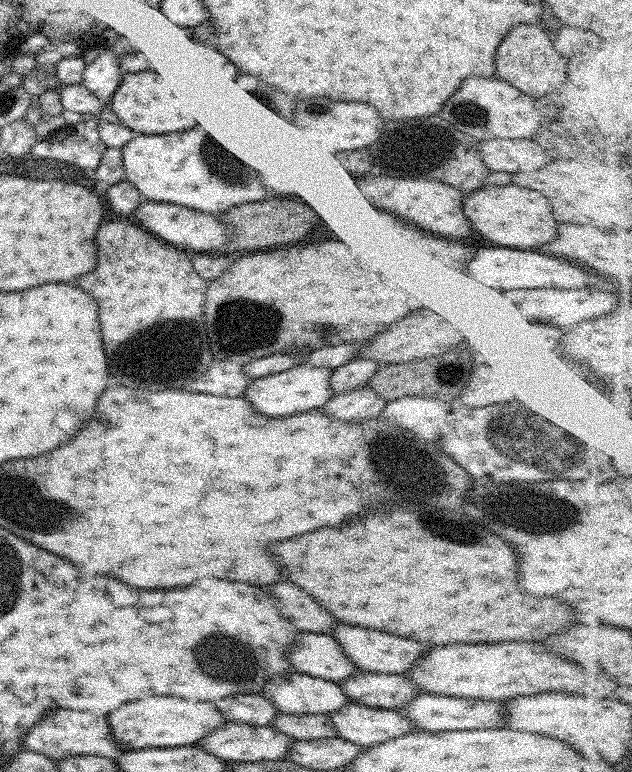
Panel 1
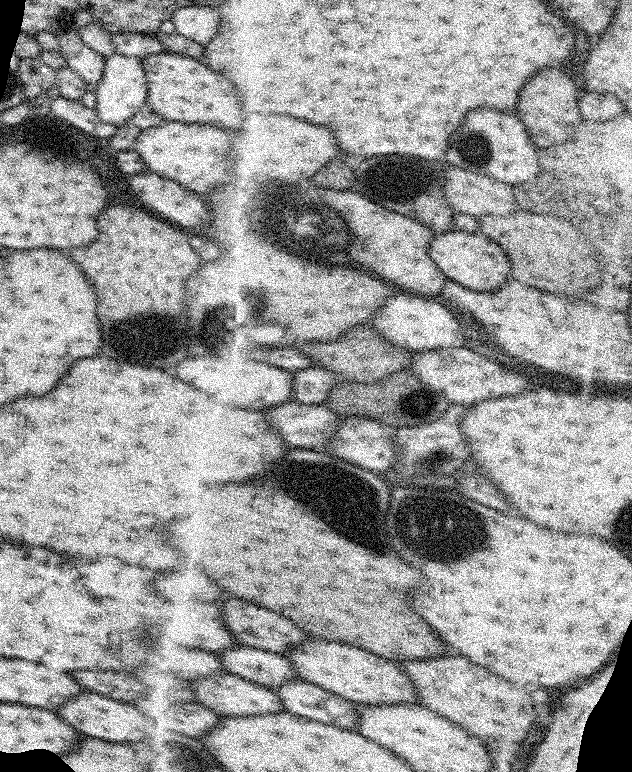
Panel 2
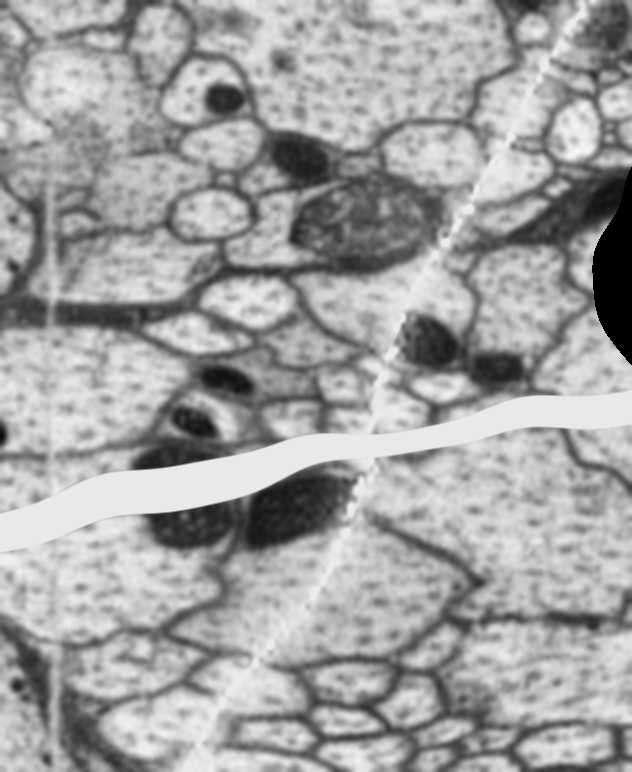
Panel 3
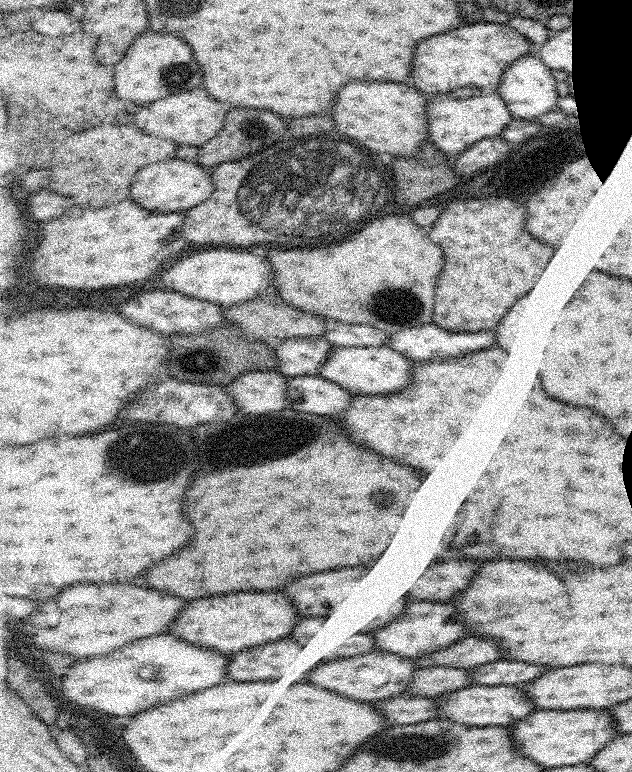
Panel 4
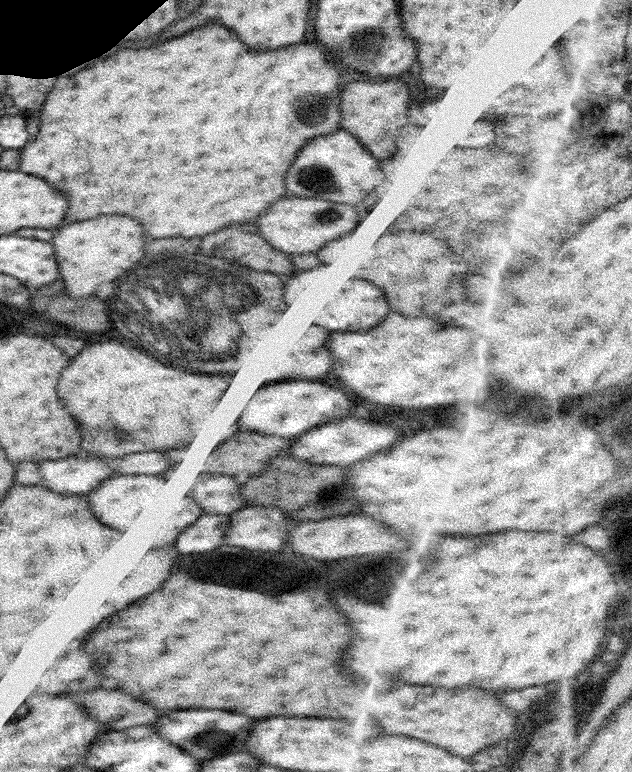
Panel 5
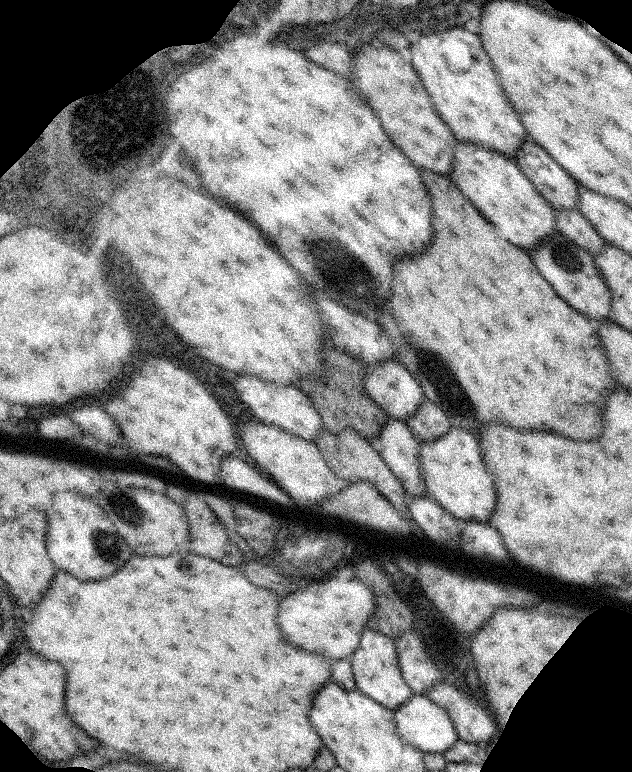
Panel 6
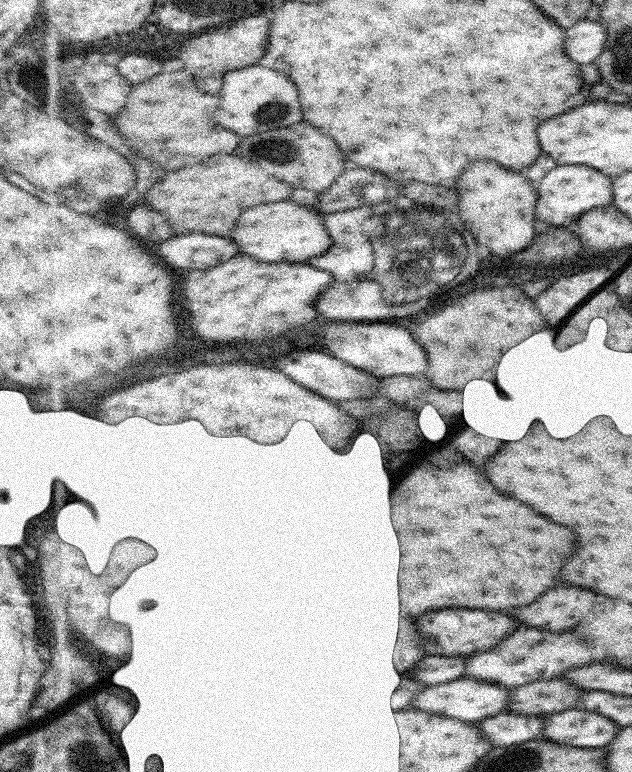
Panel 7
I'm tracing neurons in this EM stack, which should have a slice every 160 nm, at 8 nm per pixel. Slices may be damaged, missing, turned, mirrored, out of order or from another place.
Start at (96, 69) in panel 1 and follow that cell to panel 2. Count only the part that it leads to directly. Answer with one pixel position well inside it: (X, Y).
(121, 91)

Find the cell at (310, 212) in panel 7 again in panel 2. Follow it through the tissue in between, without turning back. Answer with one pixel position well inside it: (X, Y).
(474, 261)

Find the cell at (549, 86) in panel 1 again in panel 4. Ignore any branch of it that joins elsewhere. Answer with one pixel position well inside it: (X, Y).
(118, 15)

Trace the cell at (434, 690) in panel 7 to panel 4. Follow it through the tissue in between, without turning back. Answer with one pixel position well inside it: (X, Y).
(379, 676)

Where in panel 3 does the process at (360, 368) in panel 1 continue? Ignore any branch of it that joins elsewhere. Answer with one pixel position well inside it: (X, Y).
(343, 385)

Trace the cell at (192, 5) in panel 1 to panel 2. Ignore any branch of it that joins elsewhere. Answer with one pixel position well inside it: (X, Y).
(197, 22)

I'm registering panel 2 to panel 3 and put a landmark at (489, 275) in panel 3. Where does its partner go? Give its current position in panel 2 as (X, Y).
(161, 255)

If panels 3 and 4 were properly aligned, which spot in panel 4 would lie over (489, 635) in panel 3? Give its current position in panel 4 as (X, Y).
(467, 573)

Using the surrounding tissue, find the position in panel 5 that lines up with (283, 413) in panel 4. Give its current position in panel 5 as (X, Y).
(262, 547)

